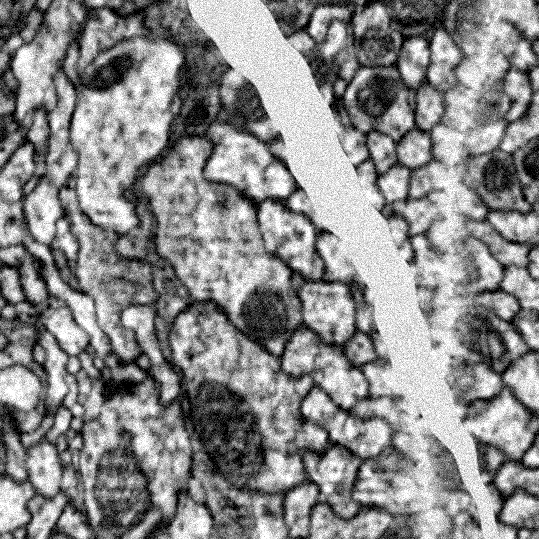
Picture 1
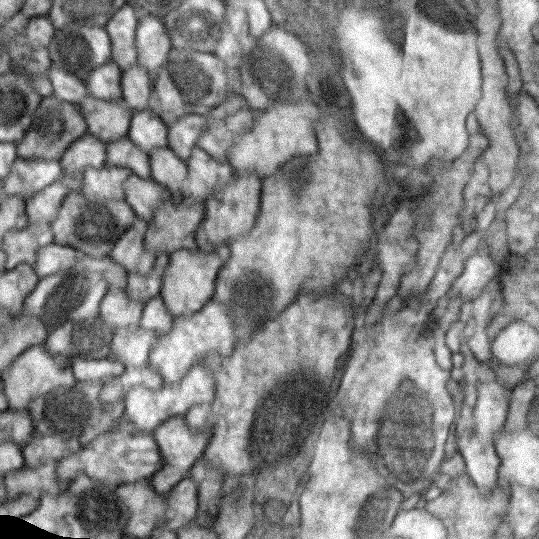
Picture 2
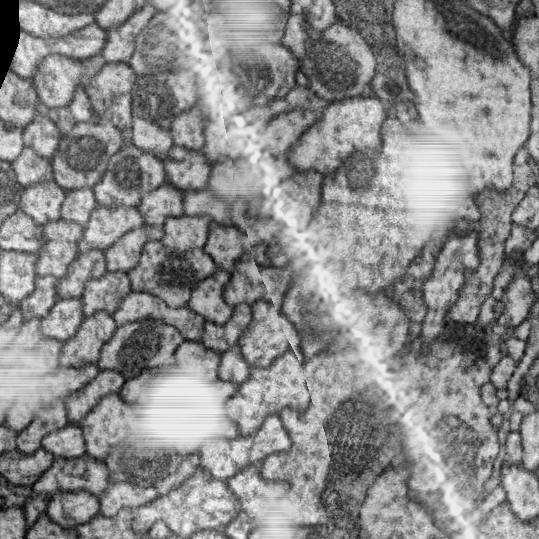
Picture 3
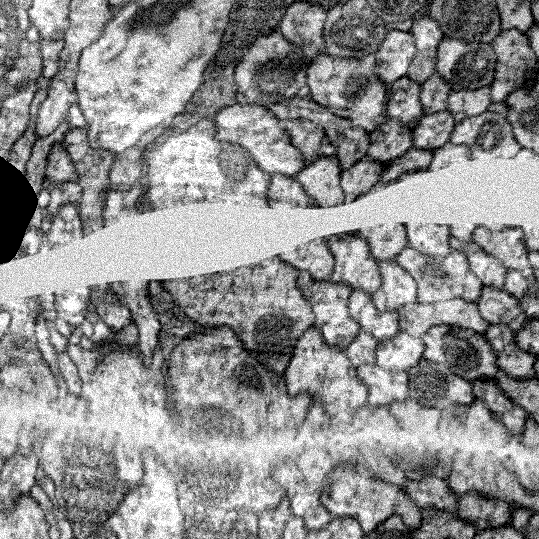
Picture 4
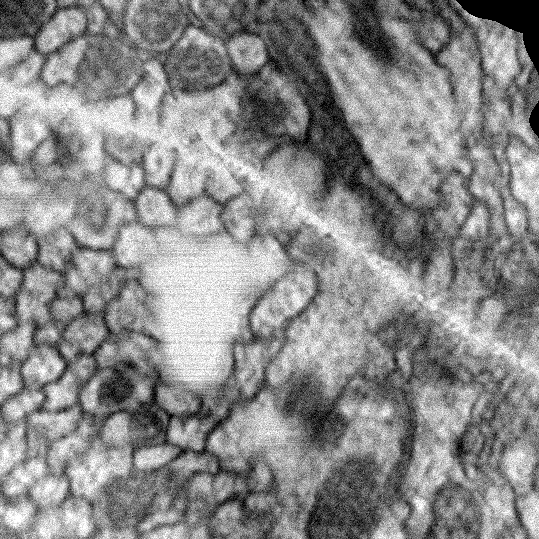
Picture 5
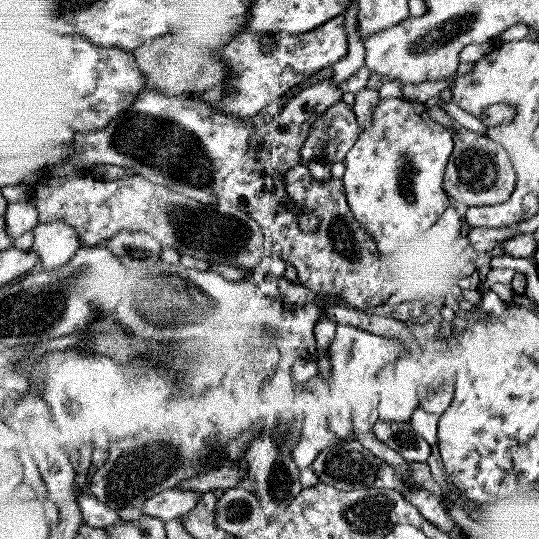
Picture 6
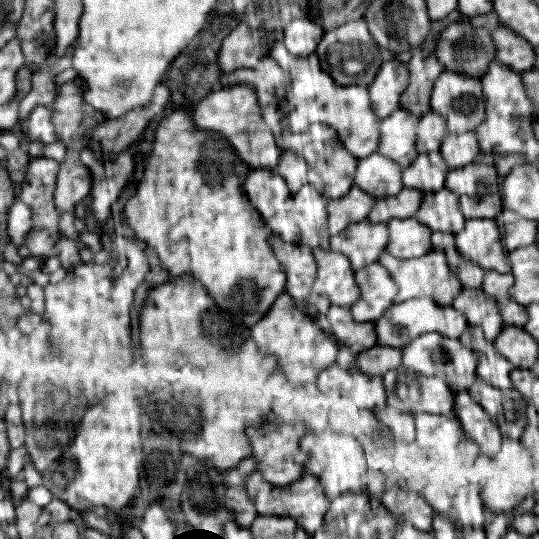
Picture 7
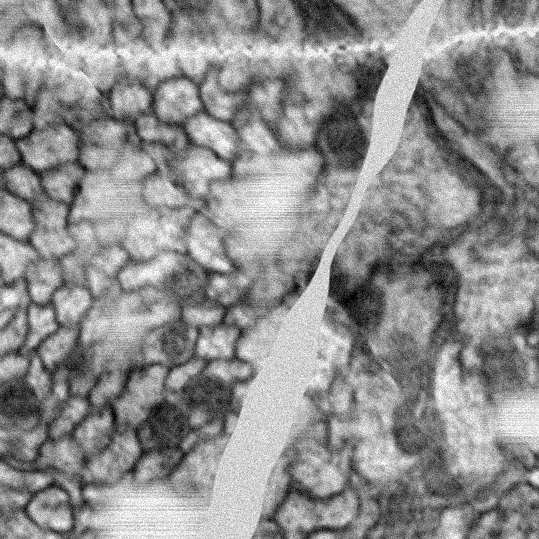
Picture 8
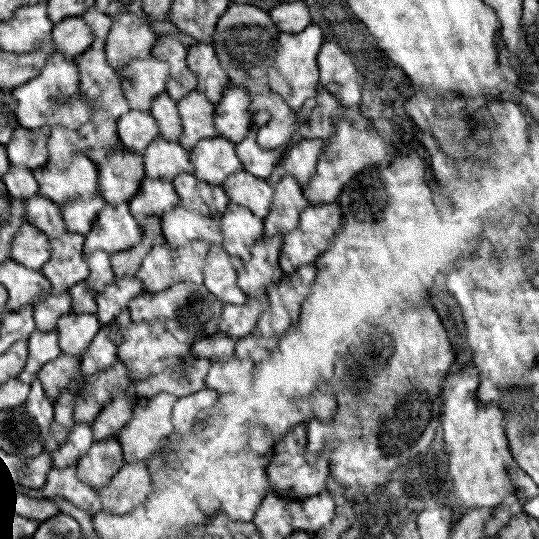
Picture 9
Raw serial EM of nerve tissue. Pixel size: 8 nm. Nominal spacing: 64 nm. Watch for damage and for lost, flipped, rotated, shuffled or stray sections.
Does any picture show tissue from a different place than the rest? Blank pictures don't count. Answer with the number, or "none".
6

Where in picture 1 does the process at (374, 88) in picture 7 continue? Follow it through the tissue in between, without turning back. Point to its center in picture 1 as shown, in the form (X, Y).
(412, 63)

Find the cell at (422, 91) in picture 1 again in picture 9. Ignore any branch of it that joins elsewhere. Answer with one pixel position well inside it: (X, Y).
(197, 114)

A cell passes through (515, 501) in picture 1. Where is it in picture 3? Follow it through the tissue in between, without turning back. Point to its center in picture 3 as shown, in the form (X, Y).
(71, 511)

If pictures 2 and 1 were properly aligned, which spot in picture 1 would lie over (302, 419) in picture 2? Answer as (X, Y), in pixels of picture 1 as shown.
(211, 439)

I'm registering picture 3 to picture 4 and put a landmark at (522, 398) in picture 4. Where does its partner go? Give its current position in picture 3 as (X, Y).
(70, 392)

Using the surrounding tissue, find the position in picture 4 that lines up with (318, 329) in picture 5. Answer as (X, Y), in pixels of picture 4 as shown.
(266, 281)

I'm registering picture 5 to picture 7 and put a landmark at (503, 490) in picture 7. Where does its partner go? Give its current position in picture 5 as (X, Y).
(17, 519)

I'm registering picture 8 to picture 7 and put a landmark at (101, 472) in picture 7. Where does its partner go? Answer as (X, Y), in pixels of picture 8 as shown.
(476, 454)

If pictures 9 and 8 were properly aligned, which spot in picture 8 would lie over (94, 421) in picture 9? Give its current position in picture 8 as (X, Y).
(90, 395)

